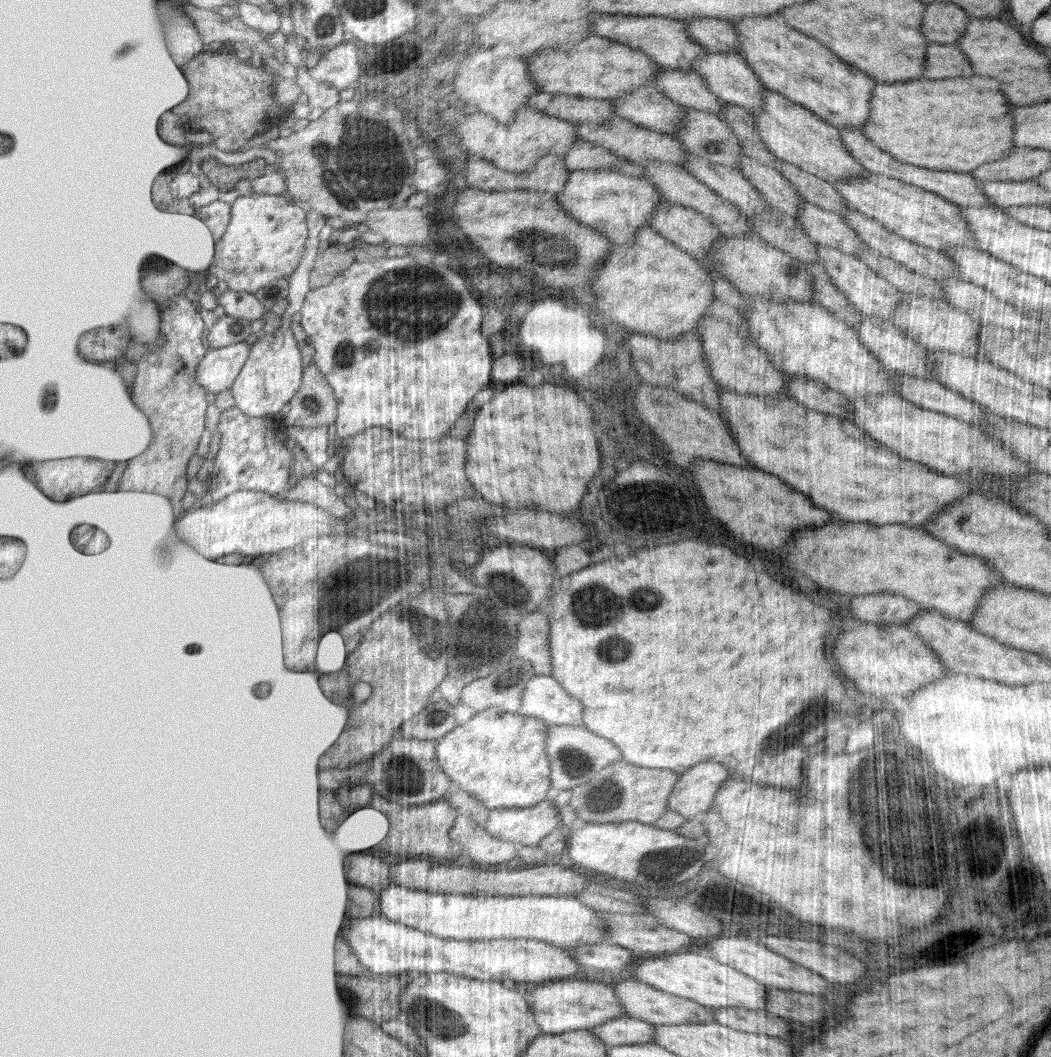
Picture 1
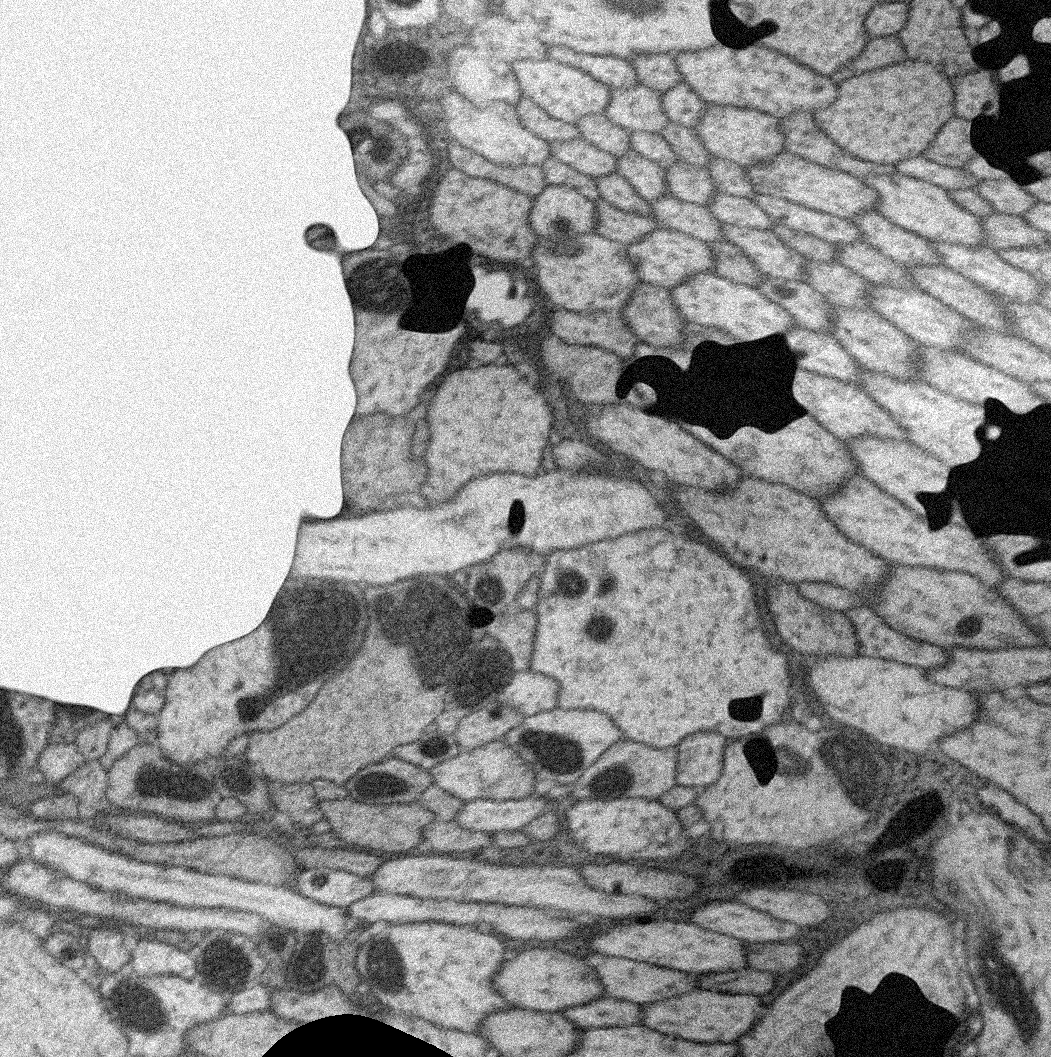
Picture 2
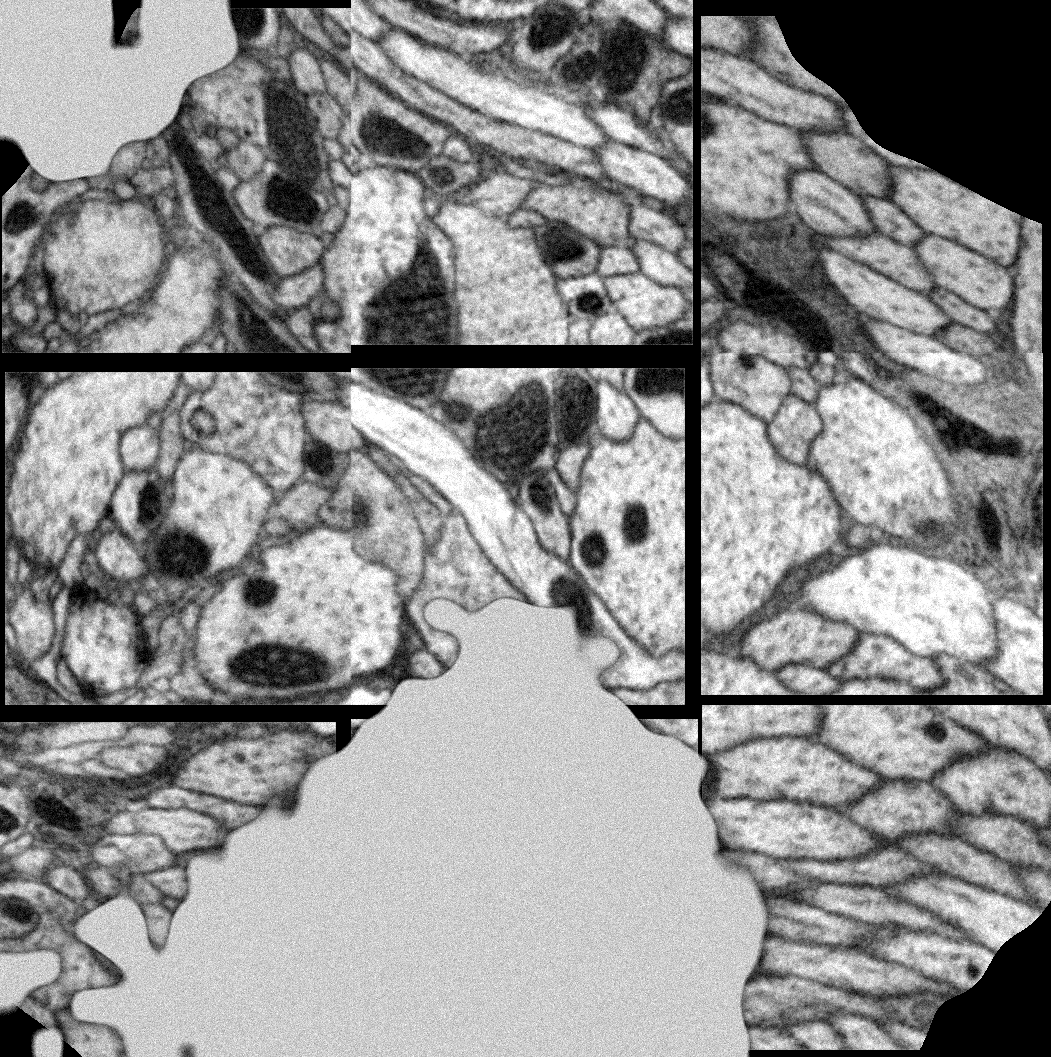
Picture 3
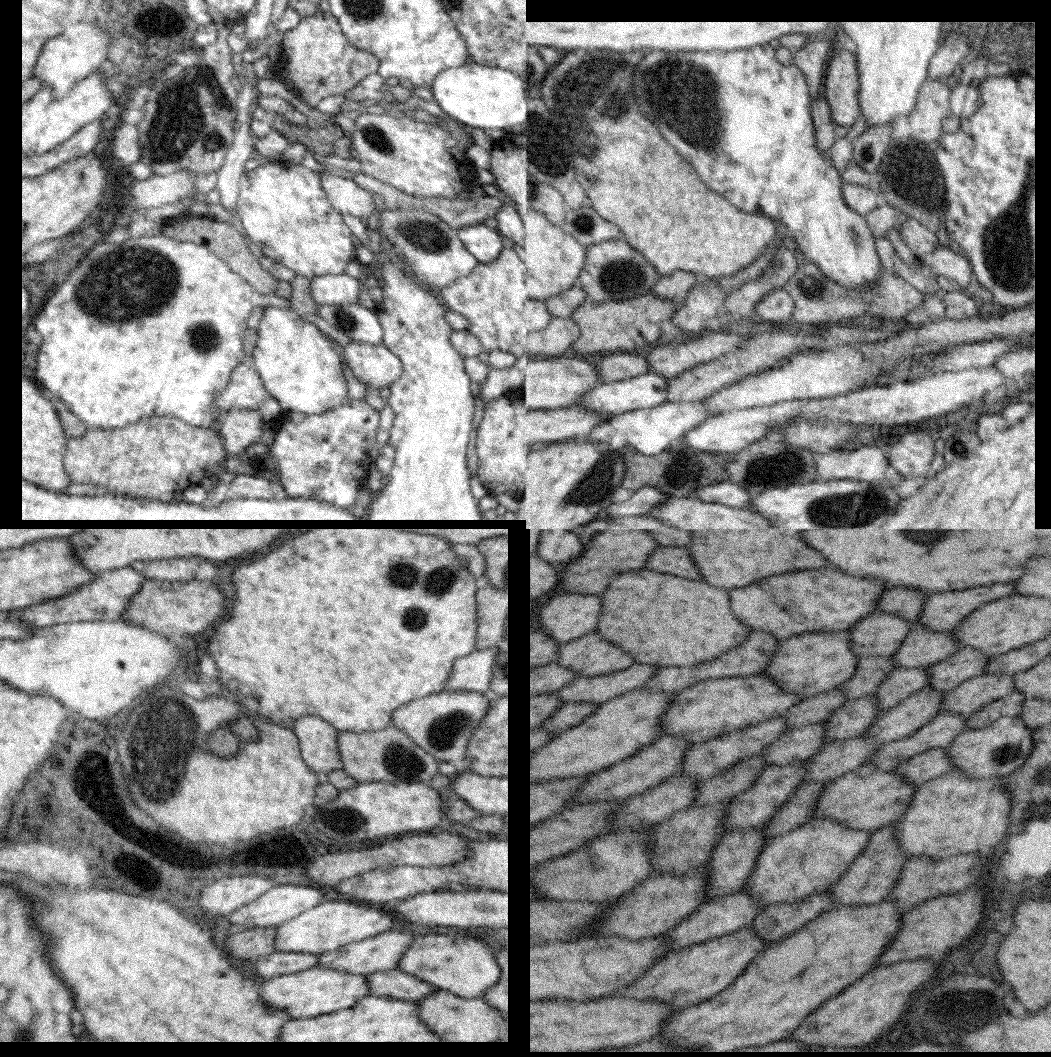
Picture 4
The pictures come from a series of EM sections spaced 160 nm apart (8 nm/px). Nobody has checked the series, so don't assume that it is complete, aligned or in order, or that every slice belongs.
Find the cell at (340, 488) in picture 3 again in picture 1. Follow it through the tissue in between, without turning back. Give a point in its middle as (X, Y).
(408, 475)

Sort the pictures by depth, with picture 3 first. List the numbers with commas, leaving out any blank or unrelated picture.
3, 2, 4, 1

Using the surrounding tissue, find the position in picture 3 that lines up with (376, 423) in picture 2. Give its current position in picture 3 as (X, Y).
(388, 549)

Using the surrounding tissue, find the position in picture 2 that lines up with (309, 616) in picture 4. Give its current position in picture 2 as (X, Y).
(710, 629)

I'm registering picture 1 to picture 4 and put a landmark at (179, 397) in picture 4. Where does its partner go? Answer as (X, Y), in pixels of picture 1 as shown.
(355, 399)

